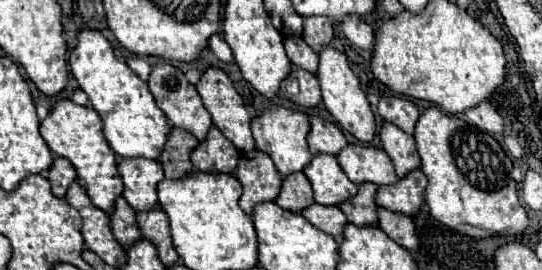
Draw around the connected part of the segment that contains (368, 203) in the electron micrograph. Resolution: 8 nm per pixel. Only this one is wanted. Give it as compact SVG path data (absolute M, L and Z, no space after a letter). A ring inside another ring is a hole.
M362 184L354 198L340 204L340 210L348 216L350 224L356 224L356 226L376 226L378 224L378 216L376 216L378 206L374 202L376 190L378 190L376 184Z

